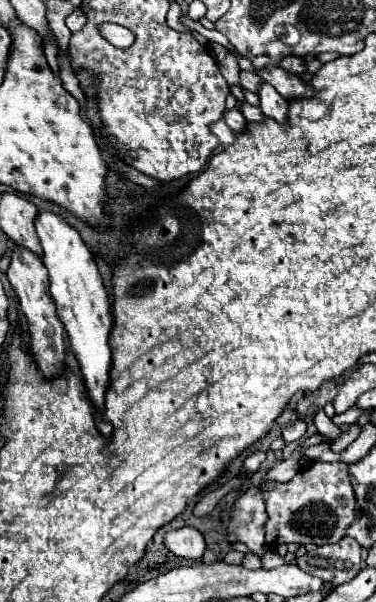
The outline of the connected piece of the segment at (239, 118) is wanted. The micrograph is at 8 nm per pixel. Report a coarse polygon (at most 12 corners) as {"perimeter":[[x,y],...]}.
{"perimeter":[[238,108],[226,110],[222,120],[234,132],[244,130],[246,120]]}

